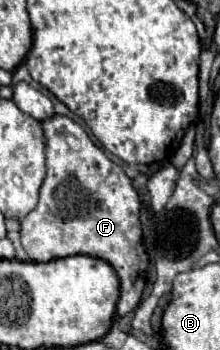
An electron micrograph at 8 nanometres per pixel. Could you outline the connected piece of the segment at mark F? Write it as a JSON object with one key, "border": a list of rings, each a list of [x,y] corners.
{"border":[[[55,114],[51,118],[45,118],[41,122],[41,128],[45,134],[47,178],[41,186],[37,208],[21,220],[21,244],[33,262],[49,262],[55,258],[75,254],[87,254],[109,262],[121,280],[121,298],[117,302],[117,314],[125,316],[131,310],[135,310],[141,300],[143,286],[139,286],[137,282],[145,278],[149,266],[149,258],[141,240],[139,196],[131,186],[131,180],[125,176],[125,172],[117,164],[113,164],[99,146],[91,142],[83,126],[79,126],[67,116]]]}

